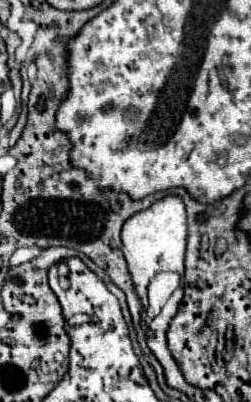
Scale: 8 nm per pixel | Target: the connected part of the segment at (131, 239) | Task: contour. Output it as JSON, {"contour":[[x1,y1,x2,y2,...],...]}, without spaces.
{"contour":[[165,196,155,202,149,210,137,212,131,216,121,232,123,238,123,256,129,266,129,274,133,278,135,290,143,304,147,304,147,286,157,272,177,272,183,276,185,272,185,244,187,244,187,218,185,206,177,196]]}

